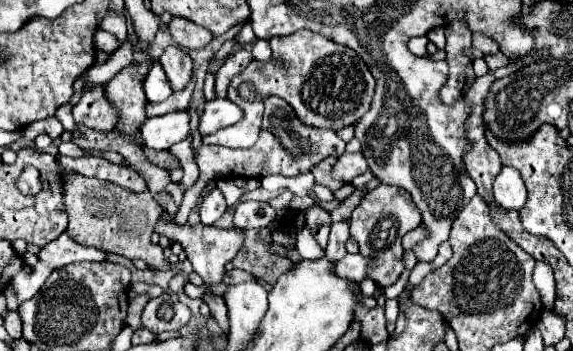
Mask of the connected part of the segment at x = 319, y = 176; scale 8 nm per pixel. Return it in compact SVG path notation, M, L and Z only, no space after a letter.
M331 156L331 158L327 158L327 160L323 160L323 162L319 162L311 172L315 174L315 182L317 184L325 184L327 188L331 188L331 190L337 190L337 188L341 188L343 186L343 182L339 182L339 180L331 180L331 168L335 166L335 156Z

